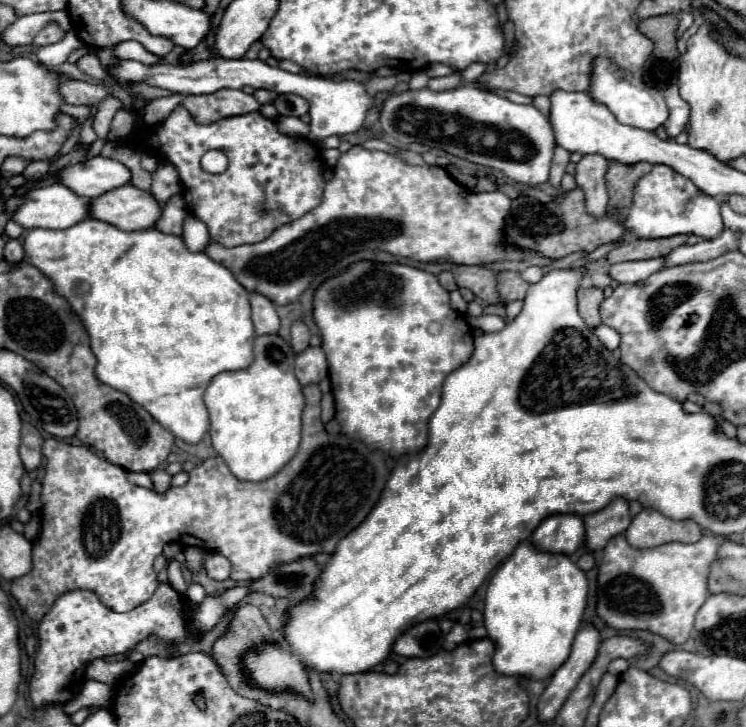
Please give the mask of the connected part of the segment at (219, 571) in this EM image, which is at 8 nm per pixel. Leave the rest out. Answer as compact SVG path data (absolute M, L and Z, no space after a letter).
M216 552L206 556L204 568L206 568L208 576L214 578L214 580L226 580L230 576L230 562L228 562L228 558L224 558L222 554L216 554Z

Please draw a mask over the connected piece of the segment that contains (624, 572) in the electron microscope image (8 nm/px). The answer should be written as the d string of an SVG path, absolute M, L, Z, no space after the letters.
M618 534L604 548L598 566L596 614L614 630L648 630L672 644L684 644L694 630L696 610L708 598L708 574L726 536L704 534L694 544L668 542L648 550L628 546Z

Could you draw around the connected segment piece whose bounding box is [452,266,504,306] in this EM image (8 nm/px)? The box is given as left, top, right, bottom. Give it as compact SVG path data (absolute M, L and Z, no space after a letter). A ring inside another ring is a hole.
M454 266L452 274L460 288L472 290L486 304L504 304L496 294L496 272L480 266Z

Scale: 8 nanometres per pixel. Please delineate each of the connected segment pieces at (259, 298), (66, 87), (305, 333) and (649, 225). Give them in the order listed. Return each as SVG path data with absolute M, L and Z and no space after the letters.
M250 294L250 306L252 306L252 320L256 334L278 334L280 328L280 318L276 314L274 304L264 298L262 294Z
M66 80L60 86L60 92L66 104L84 104L84 106L98 106L102 100L110 98L110 90L102 84L88 84L82 80Z
M298 320L298 322L292 324L290 334L292 334L290 344L292 344L292 348L294 348L296 354L308 346L308 340L310 340L310 328L308 328L302 320Z
M654 166L650 174L636 184L632 214L624 220L624 226L634 238L666 238L676 234L696 234L698 238L716 238L724 230L720 216L720 204L702 194L690 178L674 172L670 166Z

